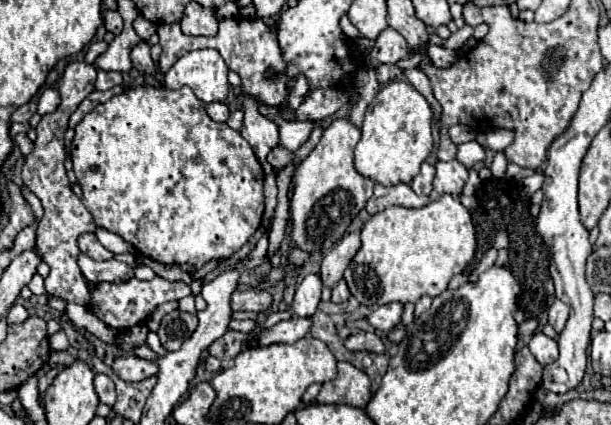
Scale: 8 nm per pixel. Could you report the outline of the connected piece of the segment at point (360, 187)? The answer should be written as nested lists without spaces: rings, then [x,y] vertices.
[[[334,120],[324,130],[316,148],[296,168],[294,178],[292,178],[294,194],[292,194],[292,200],[290,200],[290,214],[292,214],[292,218],[290,218],[290,238],[296,244],[296,248],[300,248],[308,254],[328,252],[344,236],[352,218],[366,206],[366,200],[372,196],[374,182],[370,178],[360,176],[354,168],[354,148],[356,148],[358,140],[360,140],[360,130],[356,126],[352,126],[348,120]]]

